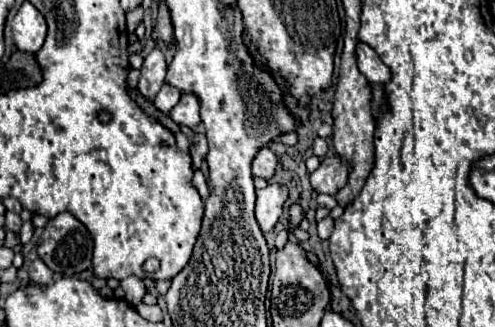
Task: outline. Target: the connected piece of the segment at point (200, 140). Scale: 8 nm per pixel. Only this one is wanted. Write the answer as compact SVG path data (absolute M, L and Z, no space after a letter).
M195 134L193 138L193 168L201 168L201 162L208 152L208 141L205 134Z

